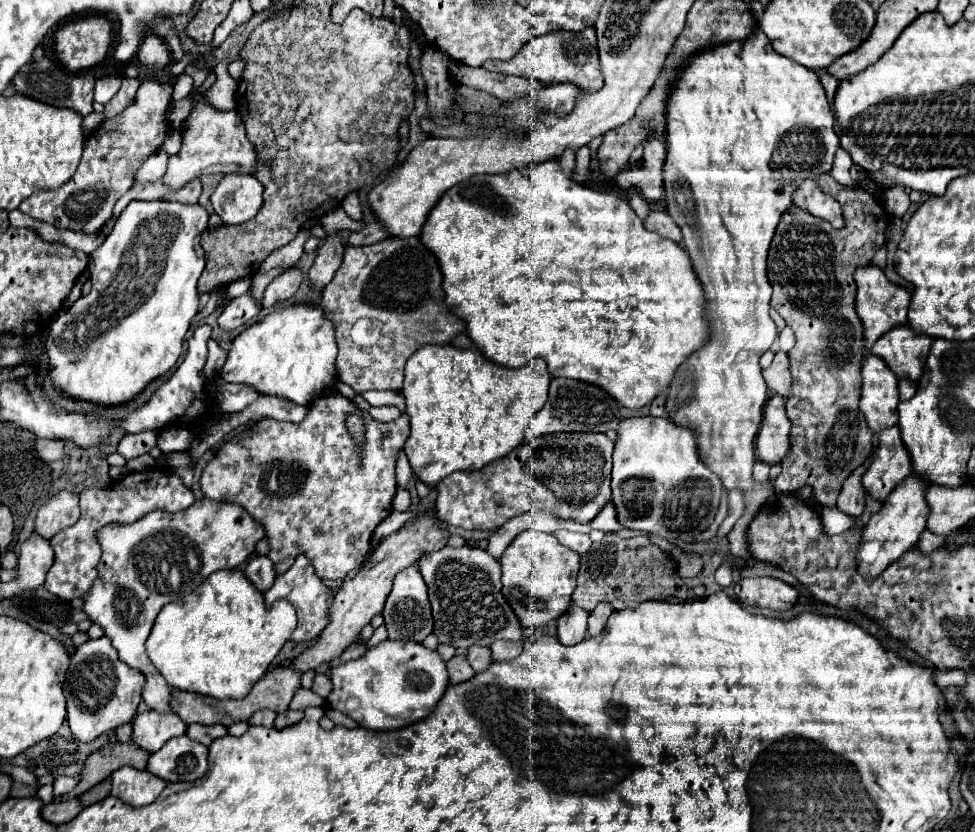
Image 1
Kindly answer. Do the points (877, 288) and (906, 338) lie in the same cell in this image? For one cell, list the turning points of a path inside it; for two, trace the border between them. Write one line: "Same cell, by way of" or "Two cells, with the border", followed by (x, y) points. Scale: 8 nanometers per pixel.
Two cells, with the border (869, 353), (870, 348), (876, 343), (876, 340), (879, 340), (886, 332), (888, 332), (888, 330), (891, 330), (896, 326), (901, 326), (908, 323)

